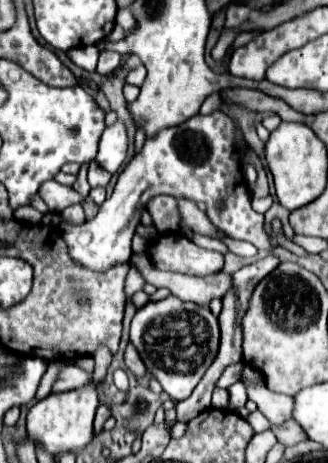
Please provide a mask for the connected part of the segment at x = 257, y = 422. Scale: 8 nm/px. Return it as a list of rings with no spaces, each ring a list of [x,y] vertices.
[[[254,410],[254,412],[250,412],[250,416],[246,418],[248,422],[250,422],[250,426],[254,428],[254,432],[264,432],[264,430],[268,430],[268,426],[270,426],[270,422],[258,412],[258,410]]]

